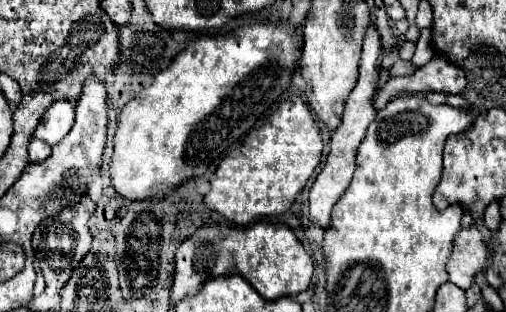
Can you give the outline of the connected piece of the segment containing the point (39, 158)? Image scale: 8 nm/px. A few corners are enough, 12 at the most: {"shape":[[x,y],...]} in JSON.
{"shape":[[31,139],[29,161],[43,163],[51,147],[41,139]]}

